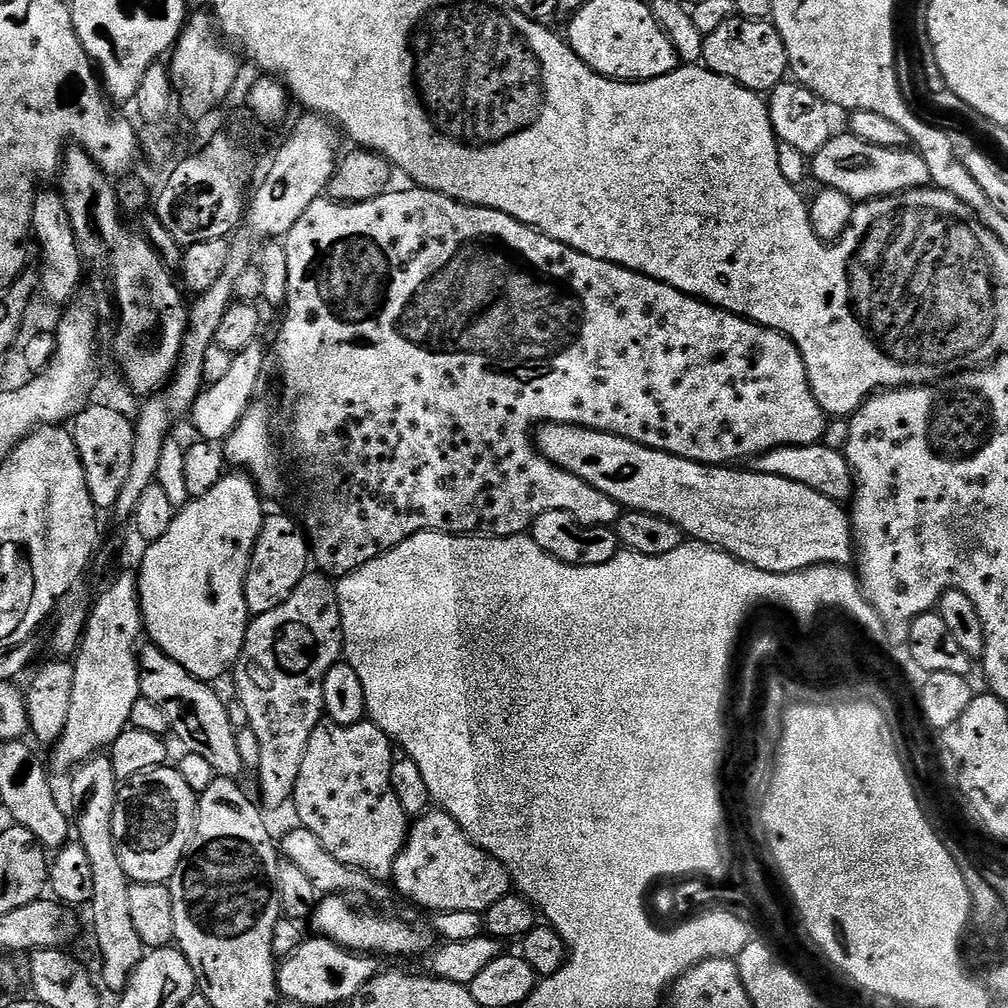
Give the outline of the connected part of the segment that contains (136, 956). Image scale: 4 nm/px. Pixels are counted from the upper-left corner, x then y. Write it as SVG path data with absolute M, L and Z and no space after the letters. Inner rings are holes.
M104 754L84 761L71 776L72 796L80 803L80 813L74 816L74 832L82 850L86 850L86 858L90 858L90 871L94 874L90 911L92 928L96 931L96 948L100 951L98 976L107 991L109 988L113 994L119 994L130 982L130 974L134 974L138 962L142 962L146 949L142 938L138 938L138 930L130 915L130 881L126 870L122 870L122 862L118 862L118 850L114 846L114 806L118 781L111 759Z

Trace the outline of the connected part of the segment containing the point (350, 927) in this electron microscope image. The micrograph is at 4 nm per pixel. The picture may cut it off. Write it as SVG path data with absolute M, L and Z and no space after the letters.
M328 894L317 903L310 917L310 925L317 937L332 940L348 952L358 952L373 958L380 956L420 956L432 951L434 932L424 924L411 924L400 916L387 916L372 908L355 908L344 894Z

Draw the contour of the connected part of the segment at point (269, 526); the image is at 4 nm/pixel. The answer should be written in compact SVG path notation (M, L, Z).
M265 515L244 583L246 606L252 616L261 616L282 606L310 572L310 541L305 529L297 521L296 524L288 516Z

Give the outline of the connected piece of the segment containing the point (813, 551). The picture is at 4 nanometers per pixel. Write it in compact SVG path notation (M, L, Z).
M541 424L534 439L538 451L546 459L582 478L582 482L594 486L594 490L602 490L602 494L614 498L621 509L661 516L678 525L685 537L721 548L758 570L786 574L816 568L819 564L848 566L851 560L853 563L851 515L845 509L843 512L837 501L818 494L818 490L810 490L810 486L790 482L790 478L778 478L755 470L739 472L736 466L699 464L669 452L659 452L656 448L647 448L624 436L581 428L578 424Z

